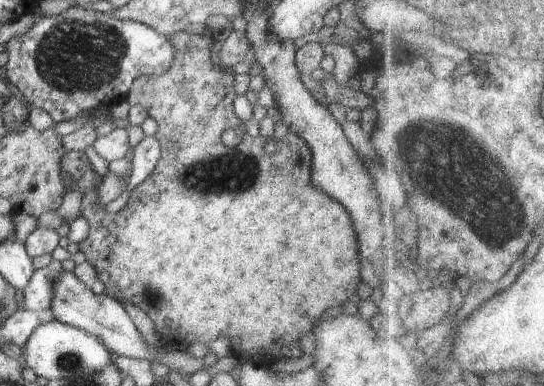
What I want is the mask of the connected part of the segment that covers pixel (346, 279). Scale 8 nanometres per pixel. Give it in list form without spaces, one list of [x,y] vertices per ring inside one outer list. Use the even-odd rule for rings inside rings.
[[[180,31],[169,37],[173,49],[175,49],[175,61],[169,67],[169,71],[161,77],[137,77],[133,81],[132,88],[126,95],[129,105],[139,104],[145,108],[148,115],[155,119],[158,125],[154,136],[161,146],[161,159],[157,161],[153,173],[133,189],[127,204],[117,212],[109,213],[106,206],[99,202],[99,187],[102,180],[99,173],[93,168],[93,161],[87,157],[84,151],[71,150],[61,157],[61,175],[67,191],[79,191],[83,193],[80,215],[90,225],[89,237],[78,243],[79,249],[85,255],[85,259],[97,271],[97,279],[105,286],[103,293],[117,301],[129,302],[147,313],[149,319],[155,323],[157,334],[161,337],[171,337],[179,341],[201,341],[209,344],[219,337],[227,337],[235,342],[234,349],[239,357],[261,357],[261,361],[281,361],[289,357],[302,357],[305,353],[301,347],[301,337],[305,337],[322,318],[321,315],[329,307],[346,302],[366,301],[364,286],[360,277],[360,263],[358,258],[357,235],[353,231],[353,222],[349,212],[336,199],[329,197],[320,189],[311,185],[310,173],[312,163],[312,151],[307,142],[296,133],[289,132],[282,138],[274,136],[250,136],[243,134],[241,143],[237,147],[225,147],[221,143],[221,135],[225,129],[237,129],[243,127],[242,122],[233,111],[233,101],[237,95],[233,89],[235,74],[231,71],[221,71],[211,63],[211,47],[213,41],[220,40],[215,36],[211,39]],[[293,209],[299,217],[299,221],[293,225]]]

